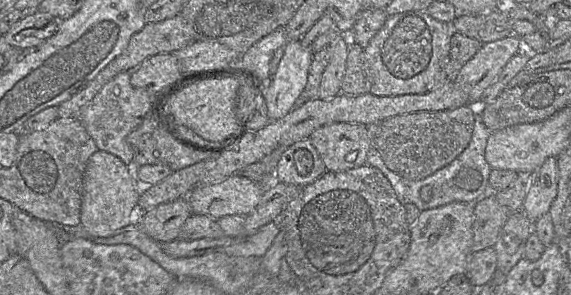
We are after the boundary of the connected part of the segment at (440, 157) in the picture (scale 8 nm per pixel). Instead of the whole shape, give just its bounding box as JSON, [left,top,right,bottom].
[368,104,476,180]

